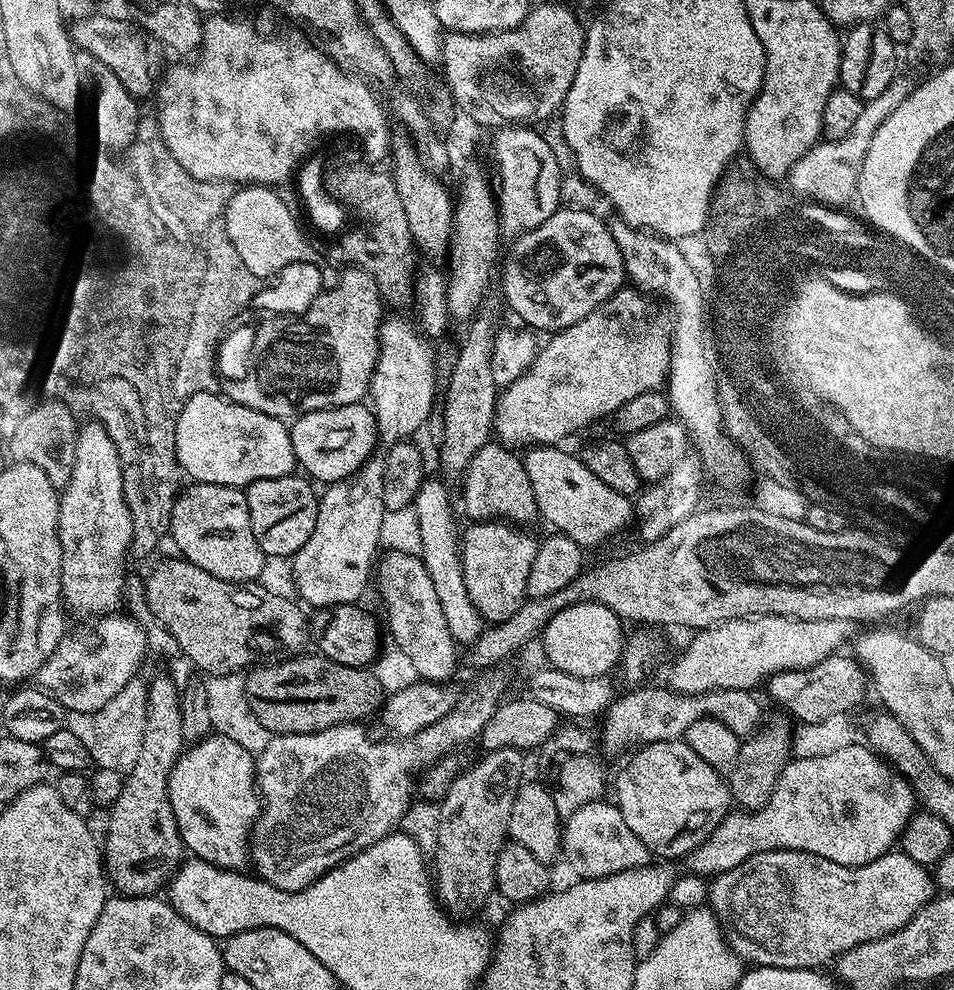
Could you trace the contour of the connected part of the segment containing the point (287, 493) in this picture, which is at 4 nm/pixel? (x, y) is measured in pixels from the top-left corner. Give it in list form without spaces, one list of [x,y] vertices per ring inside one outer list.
[[[300,474],[266,478],[248,485],[246,495],[250,510],[250,526],[254,530],[254,538],[258,538],[258,546],[263,550],[265,557],[291,558],[298,550],[302,550],[302,546],[306,546],[306,538],[314,534],[314,522],[318,522],[320,498],[317,489],[314,490],[311,486],[313,487]]]

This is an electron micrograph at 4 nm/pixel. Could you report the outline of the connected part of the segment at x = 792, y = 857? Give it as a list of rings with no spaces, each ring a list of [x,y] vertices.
[[[774,850],[773,852],[754,854],[750,858],[746,858],[746,862],[742,862],[742,866],[734,866],[734,870],[726,870],[720,873],[719,876],[711,881],[707,903],[716,915],[716,920],[719,922],[720,927],[723,928],[728,945],[732,947],[733,952],[741,960],[749,965],[762,968],[811,968],[816,970],[824,966],[820,964],[826,963],[827,960],[828,963],[835,961],[837,956],[842,955],[846,950],[850,950],[862,942],[877,940],[902,926],[906,926],[906,922],[910,922],[910,918],[914,918],[914,914],[918,914],[918,910],[922,910],[922,906],[926,906],[933,898],[933,873],[925,865],[914,862],[914,858],[910,858],[905,852],[899,850],[887,852],[882,858],[870,862],[866,866],[854,866],[853,868],[850,866],[838,866],[838,862],[830,862],[826,858],[815,856],[814,854],[795,852],[794,850]]]

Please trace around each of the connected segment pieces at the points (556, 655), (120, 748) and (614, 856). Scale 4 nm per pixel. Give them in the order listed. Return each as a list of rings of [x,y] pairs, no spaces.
[[[571,604],[544,627],[544,656],[551,667],[578,678],[594,678],[609,675],[619,665],[620,654],[626,643],[626,632],[623,632],[620,617],[601,604]]]
[[[135,676],[96,712],[70,712],[65,715],[65,727],[88,751],[89,759],[99,768],[125,773],[138,760],[145,729],[145,708],[148,697],[147,683]]]
[[[601,798],[574,810],[562,824],[562,856],[568,859],[582,880],[606,878],[622,870],[634,870],[649,863],[647,846],[626,826],[626,818],[616,808],[615,803]]]

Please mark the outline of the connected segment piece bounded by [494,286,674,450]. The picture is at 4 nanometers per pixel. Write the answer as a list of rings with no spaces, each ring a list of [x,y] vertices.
[[[624,286],[610,299],[606,299],[594,310],[582,318],[578,322],[574,322],[574,326],[563,328],[561,332],[553,332],[547,337],[548,340],[543,341],[542,347],[537,351],[536,358],[529,368],[525,370],[521,376],[514,382],[510,382],[510,386],[506,386],[497,395],[496,398],[496,421],[494,423],[494,436],[499,443],[507,446],[512,450],[527,450],[533,446],[556,446],[567,438],[571,432],[576,432],[579,428],[584,428],[606,414],[613,415],[617,409],[630,402],[635,395],[644,394],[646,392],[659,389],[667,379],[669,366],[672,360],[672,337],[674,335],[674,320],[671,313],[662,308],[664,307],[657,299],[651,295],[641,292],[631,286]]]

